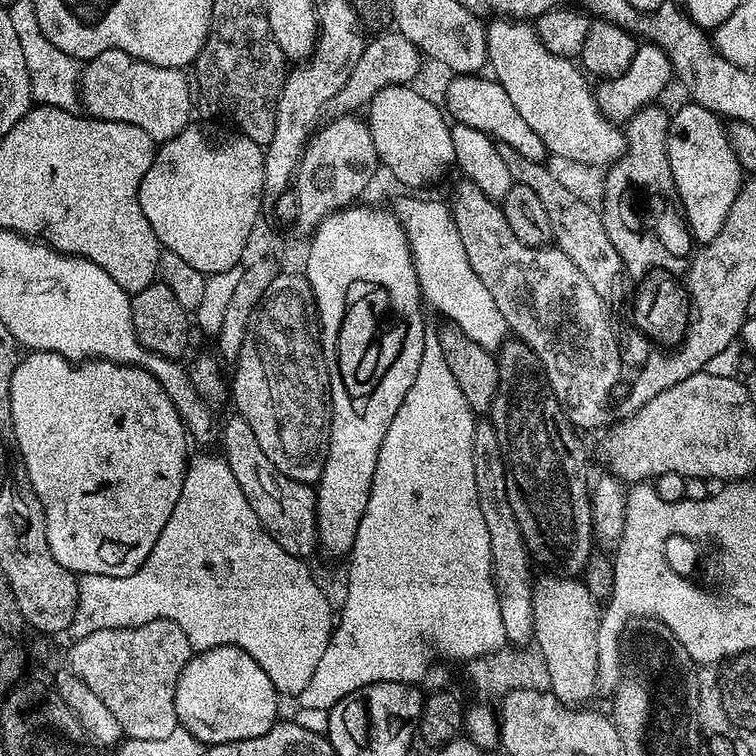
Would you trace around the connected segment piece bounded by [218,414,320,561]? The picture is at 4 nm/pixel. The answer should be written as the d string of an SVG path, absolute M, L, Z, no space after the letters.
M232 414L228 421L223 421L222 431L218 436L219 443L224 443L222 455L227 460L230 470L234 470L234 478L238 478L238 486L242 486L242 494L246 494L246 502L250 502L250 510L258 514L262 526L286 550L286 554L294 554L299 560L307 561L312 551L317 551L320 539L316 525L316 490L311 484L303 484L294 478L286 478L270 458L266 458L262 446L258 446L258 438L254 438L254 430L250 430L250 422L246 422L239 414Z

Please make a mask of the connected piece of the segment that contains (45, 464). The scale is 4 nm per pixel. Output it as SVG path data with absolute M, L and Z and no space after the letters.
M29 351L20 361L20 365L14 370L10 382L10 410L12 411L12 422L10 431L16 435L14 448L22 461L32 488L38 494L42 502L42 510L46 518L46 542L50 542L50 554L66 570L75 572L80 576L86 574L106 574L107 576L129 576L146 562L150 550L158 542L166 521L182 494L182 482L184 474L188 471L190 451L190 437L184 427L182 418L170 402L166 390L162 390L153 376L146 370L135 368L133 364L115 364L109 360L68 360L65 356L59 356L57 352L34 352Z

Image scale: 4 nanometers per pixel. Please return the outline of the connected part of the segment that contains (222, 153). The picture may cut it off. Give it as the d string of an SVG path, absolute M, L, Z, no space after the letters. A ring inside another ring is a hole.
M189 123L188 127L182 129L174 138L163 141L157 147L154 162L150 162L150 170L146 170L146 178L142 178L140 189L138 190L138 202L142 206L142 214L146 214L146 222L150 222L150 230L158 238L161 249L166 252L178 254L178 258L190 262L194 270L211 274L214 272L225 272L231 268L237 267L241 263L241 256L247 239L250 236L250 230L254 228L254 220L260 214L260 199L263 196L263 174L264 174L264 154L265 149L259 144L255 144L250 138L246 138L238 130L227 132L224 128L219 128L216 124L196 124Z

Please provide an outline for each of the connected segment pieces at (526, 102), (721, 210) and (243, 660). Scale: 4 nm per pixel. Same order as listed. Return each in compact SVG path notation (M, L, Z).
M520 18L493 21L486 28L491 75L506 90L515 109L538 134L547 151L553 157L599 166L611 166L619 160L624 153L624 133L600 112L593 85L588 85L589 77L569 57L546 50L539 31L528 25L531 23Z
M695 102L673 111L668 122L668 157L692 239L700 246L708 244L718 238L718 230L722 230L726 214L730 214L730 206L734 206L734 198L738 198L746 179L728 141L725 121Z
M218 646L195 653L186 662L174 694L177 725L190 730L205 746L266 734L266 730L278 722L279 702L274 682L270 682L266 670L262 670L246 650L234 646Z

